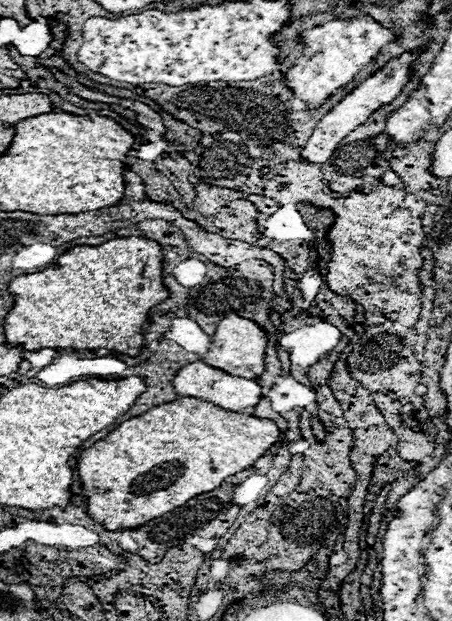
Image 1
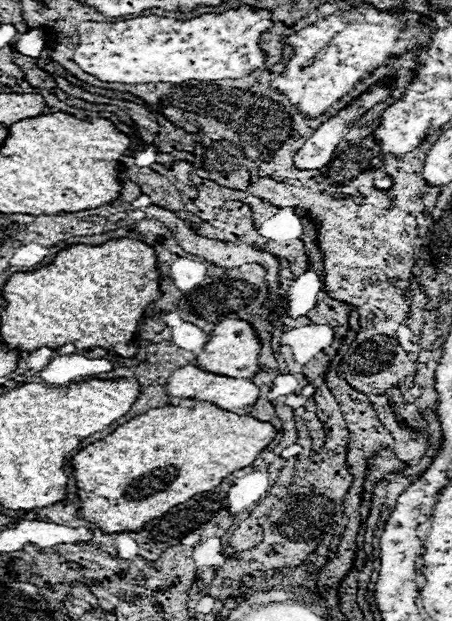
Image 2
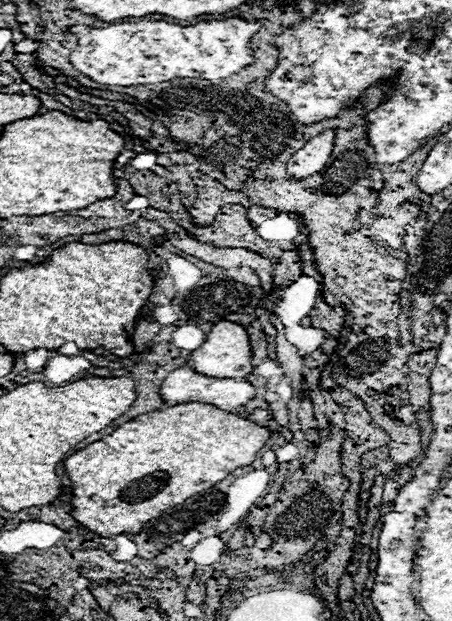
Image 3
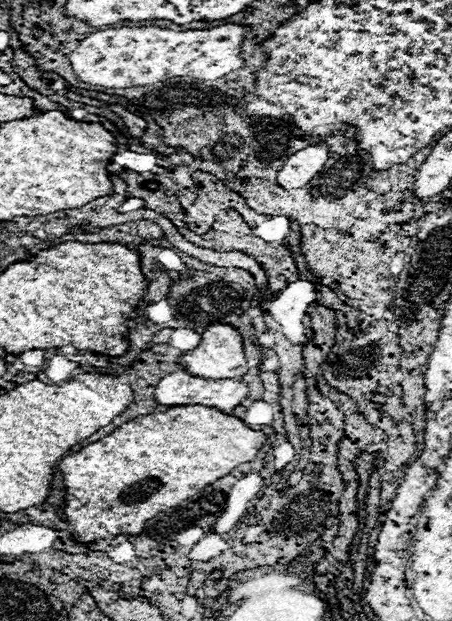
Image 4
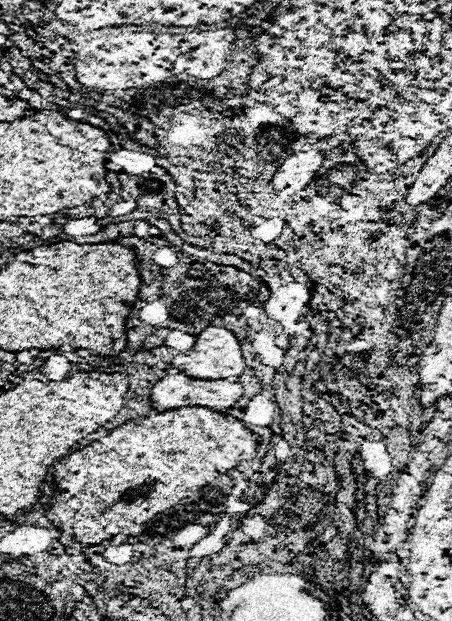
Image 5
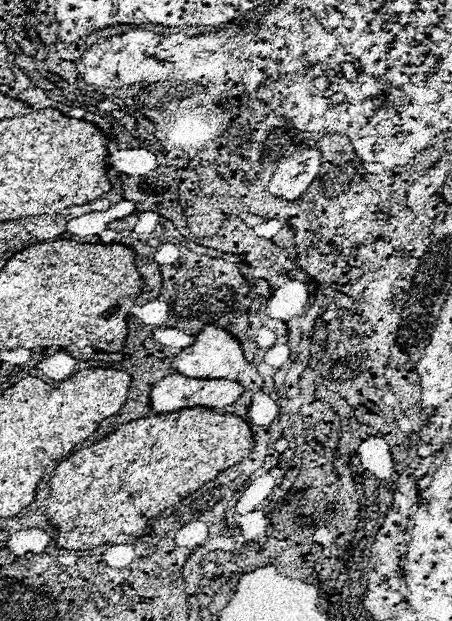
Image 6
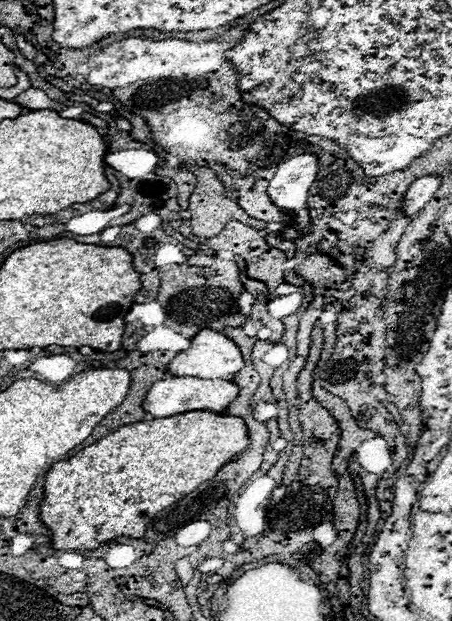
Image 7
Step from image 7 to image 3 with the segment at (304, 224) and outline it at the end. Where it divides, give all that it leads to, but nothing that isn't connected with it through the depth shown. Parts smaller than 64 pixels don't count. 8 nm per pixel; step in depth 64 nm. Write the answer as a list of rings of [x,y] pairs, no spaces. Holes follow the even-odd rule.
[[[328,128],[320,132],[318,136],[310,138],[304,148],[290,158],[288,162],[288,174],[294,176],[294,180],[302,180],[314,172],[323,170],[329,163],[332,148],[334,148],[336,130]]]

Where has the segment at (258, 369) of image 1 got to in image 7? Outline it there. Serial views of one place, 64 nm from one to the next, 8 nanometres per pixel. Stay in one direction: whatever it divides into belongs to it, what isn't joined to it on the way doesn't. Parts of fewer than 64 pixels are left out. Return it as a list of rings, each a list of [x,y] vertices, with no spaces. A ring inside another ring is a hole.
[[[208,328],[200,330],[192,340],[190,340],[190,348],[176,354],[174,360],[168,364],[168,372],[170,376],[194,376],[194,378],[204,378],[204,380],[232,380],[232,376],[236,372],[240,372],[244,368],[244,358],[238,350],[238,346],[226,338],[224,334],[212,332]]]

